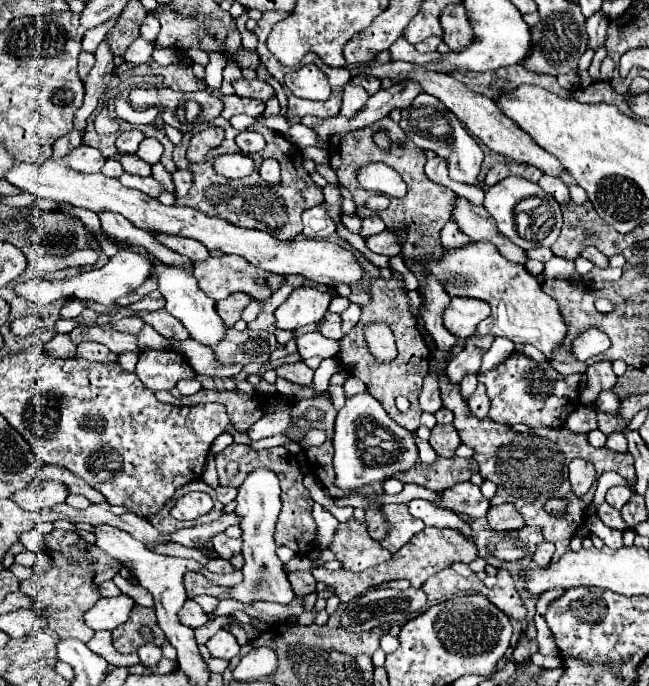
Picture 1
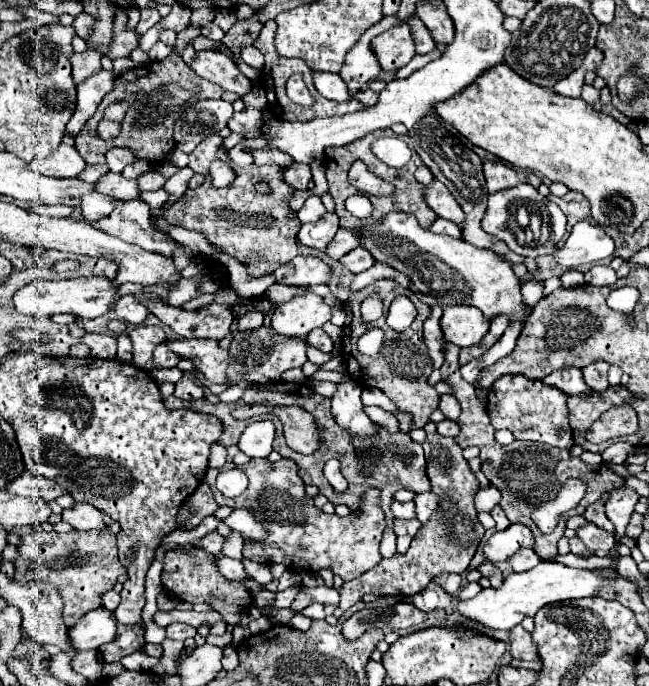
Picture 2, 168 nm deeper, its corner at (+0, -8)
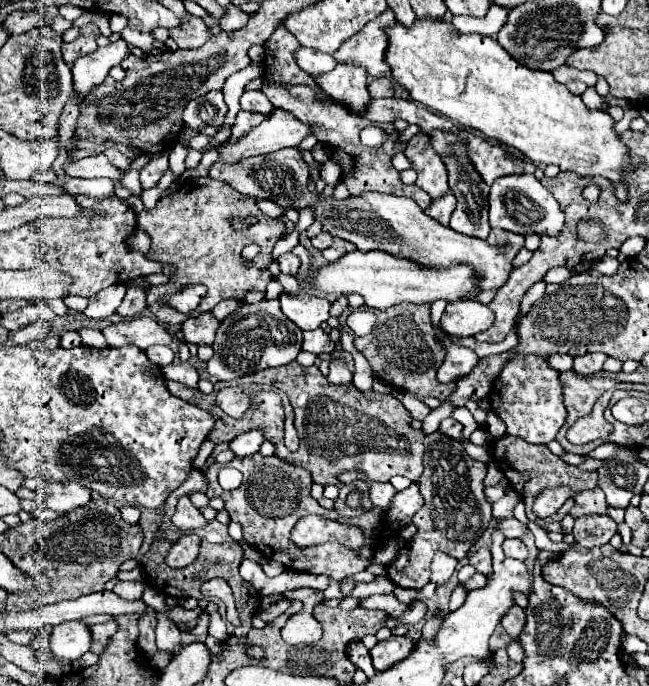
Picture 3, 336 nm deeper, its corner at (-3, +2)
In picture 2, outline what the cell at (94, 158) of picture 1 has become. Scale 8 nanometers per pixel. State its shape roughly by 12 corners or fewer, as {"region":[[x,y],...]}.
{"region":[[62,141],[50,157],[28,163],[40,175],[76,177],[86,163]]}

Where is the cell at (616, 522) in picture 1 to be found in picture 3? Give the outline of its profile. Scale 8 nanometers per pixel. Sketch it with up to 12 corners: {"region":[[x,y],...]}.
{"region":[[595,487],[577,495],[573,517],[605,515],[605,493]]}

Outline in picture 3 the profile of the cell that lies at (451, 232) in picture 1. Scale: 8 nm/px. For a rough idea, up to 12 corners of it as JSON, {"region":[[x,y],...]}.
{"region":[[455,195],[435,199],[425,209],[429,217],[441,225],[449,225],[455,205]]}

